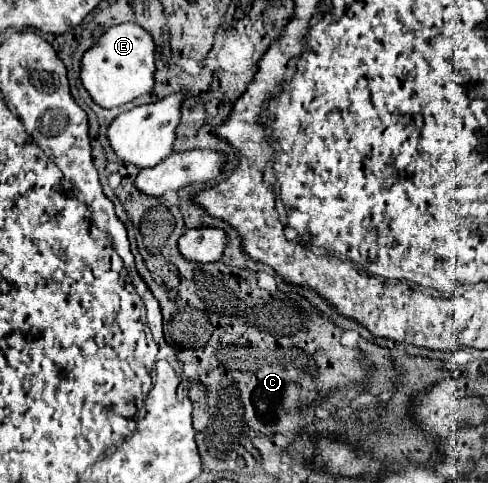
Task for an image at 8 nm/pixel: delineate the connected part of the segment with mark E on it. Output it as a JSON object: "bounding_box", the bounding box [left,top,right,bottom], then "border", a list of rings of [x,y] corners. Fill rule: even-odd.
{"bounding_box":[82,22,158,108],"border":[[[126,22],[120,26],[112,26],[104,32],[104,36],[84,54],[82,58],[82,84],[94,98],[94,102],[102,108],[118,108],[128,104],[154,88],[154,74],[156,74],[156,56],[158,46],[152,34],[136,24]]]}

